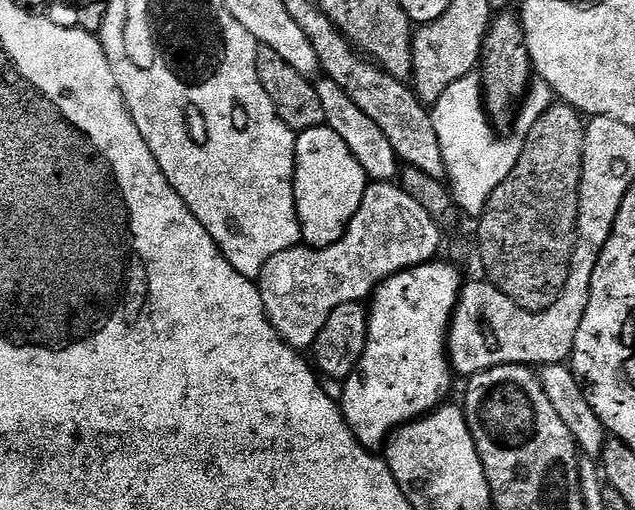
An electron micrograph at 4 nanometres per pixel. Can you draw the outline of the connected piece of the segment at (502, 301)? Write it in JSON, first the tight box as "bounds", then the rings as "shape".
{"bounds":[448,279,577,378],"shape":[[[487,279],[472,281],[469,285],[467,282],[461,288],[456,309],[452,312],[452,325],[448,329],[448,356],[453,370],[457,374],[464,373],[465,378],[470,378],[476,373],[503,365],[543,367],[550,364],[565,364],[574,351],[577,322],[560,318],[557,311],[558,309],[553,307],[542,313],[531,313],[518,303],[514,303],[514,299],[510,299],[497,285],[493,285]]]}

